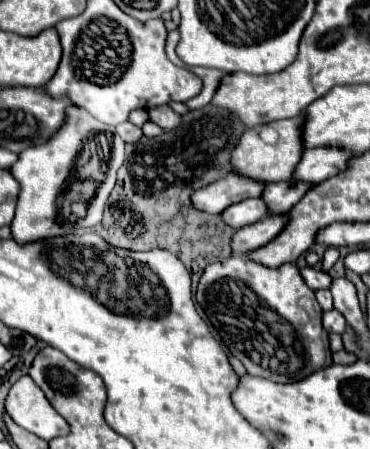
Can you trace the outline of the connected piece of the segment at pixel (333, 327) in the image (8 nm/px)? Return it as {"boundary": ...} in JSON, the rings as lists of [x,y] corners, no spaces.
{"boundary":[[[330,310],[322,318],[322,326],[324,326],[324,330],[328,334],[342,334],[346,330],[346,320],[344,320],[344,316],[340,312]]]}

